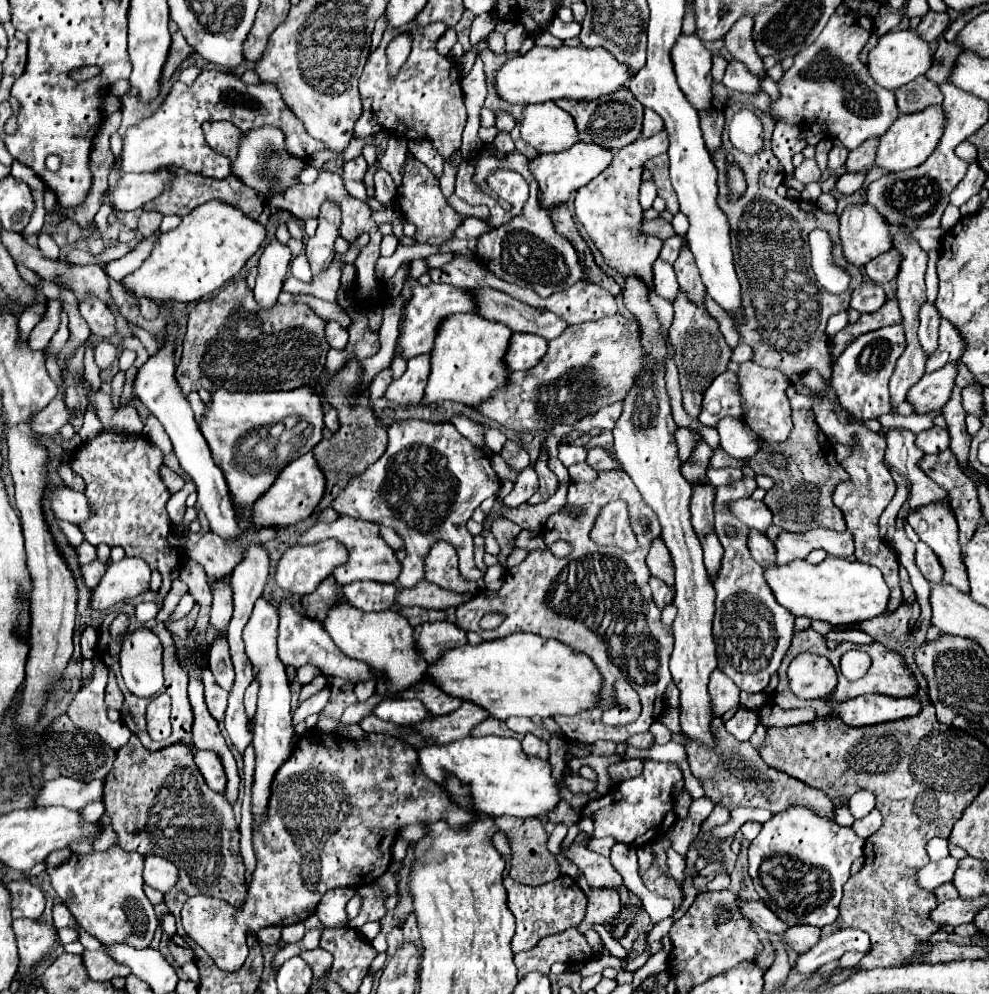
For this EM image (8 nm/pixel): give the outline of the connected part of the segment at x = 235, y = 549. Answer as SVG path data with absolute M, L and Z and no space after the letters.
M258 530L254 538L246 538L246 532L242 532L242 538L238 542L222 542L216 534L202 534L202 538L196 544L186 546L186 554L190 560L196 560L204 566L208 576L208 586L212 586L214 580L222 578L224 574L230 574L238 562L242 562L242 550L246 550L246 542L266 542L274 538L276 530Z

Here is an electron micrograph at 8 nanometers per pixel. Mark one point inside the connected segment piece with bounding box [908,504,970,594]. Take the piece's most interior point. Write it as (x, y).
(935, 524)

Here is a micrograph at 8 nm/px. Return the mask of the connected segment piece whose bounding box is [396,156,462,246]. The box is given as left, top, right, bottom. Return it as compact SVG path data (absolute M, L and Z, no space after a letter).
M408 156L408 160L406 160L406 172L404 172L404 178L402 178L402 186L398 188L396 206L400 208L402 218L416 224L418 244L440 246L440 244L452 240L454 230L462 224L462 216L448 206L444 194L440 192L438 178L422 162L418 162L414 156Z

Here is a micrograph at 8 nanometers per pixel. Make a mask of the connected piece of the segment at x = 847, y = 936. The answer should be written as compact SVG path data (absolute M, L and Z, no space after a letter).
M844 928L836 930L834 934L820 938L818 944L808 952L798 956L796 960L796 970L798 972L814 972L822 964L840 958L844 952L856 950L856 952L870 952L870 940L868 934L858 930L858 928Z

